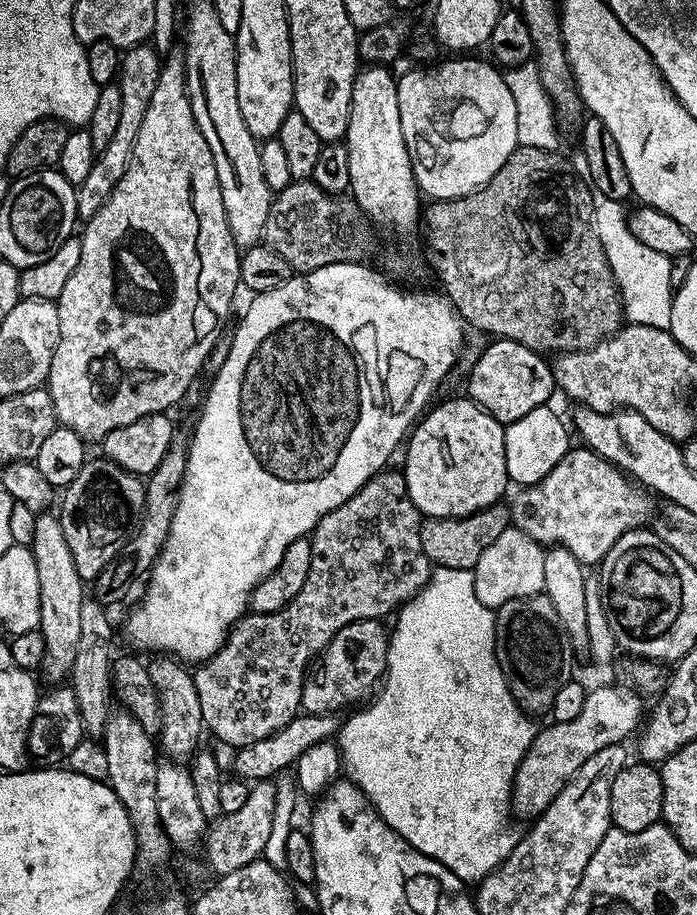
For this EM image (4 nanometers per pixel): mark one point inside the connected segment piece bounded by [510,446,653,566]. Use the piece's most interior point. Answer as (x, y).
(585, 504)

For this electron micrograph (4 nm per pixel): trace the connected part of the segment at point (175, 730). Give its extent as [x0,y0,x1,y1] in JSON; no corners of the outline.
[147,654,205,762]

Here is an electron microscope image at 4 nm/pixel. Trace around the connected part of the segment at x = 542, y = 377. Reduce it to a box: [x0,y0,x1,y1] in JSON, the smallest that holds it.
[467,338,557,426]

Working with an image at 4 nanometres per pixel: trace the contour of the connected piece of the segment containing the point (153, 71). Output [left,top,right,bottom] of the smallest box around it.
[76,42,162,222]

